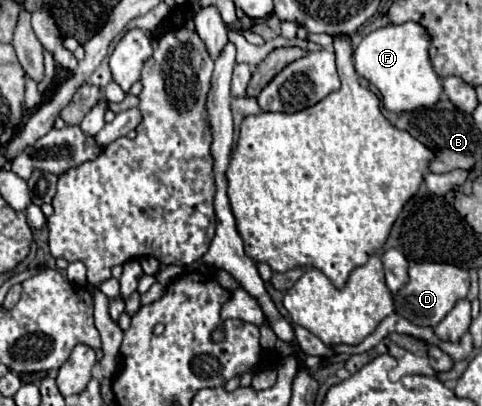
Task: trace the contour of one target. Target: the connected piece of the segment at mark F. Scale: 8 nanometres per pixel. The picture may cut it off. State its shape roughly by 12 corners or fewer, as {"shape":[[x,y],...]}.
{"shape":[[419,23],[361,39],[355,71],[383,107],[431,107],[443,87]]}

